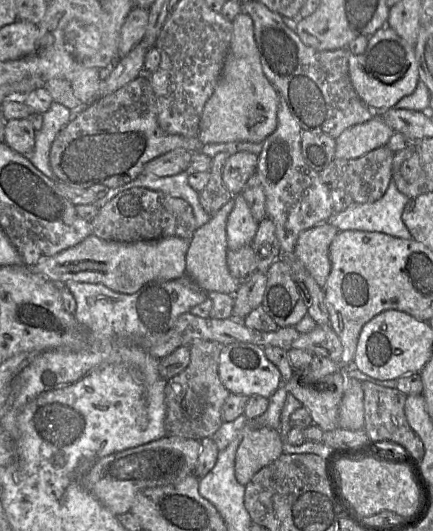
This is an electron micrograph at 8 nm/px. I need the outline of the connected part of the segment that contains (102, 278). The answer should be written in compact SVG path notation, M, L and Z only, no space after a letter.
M91 234L77 245L27 267L58 285L70 280L99 283L119 293L133 294L148 282L184 276L189 245L189 240L180 237L125 243L103 240Z

